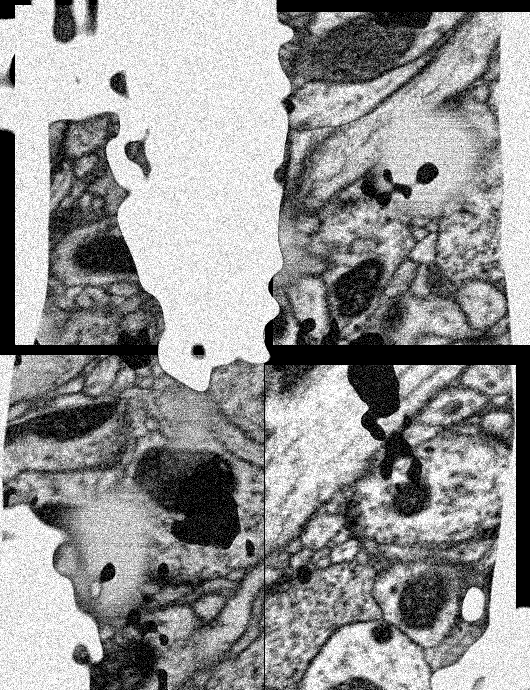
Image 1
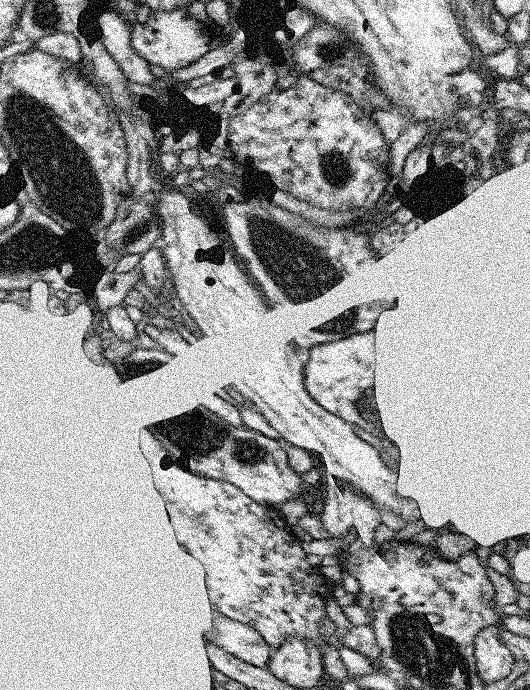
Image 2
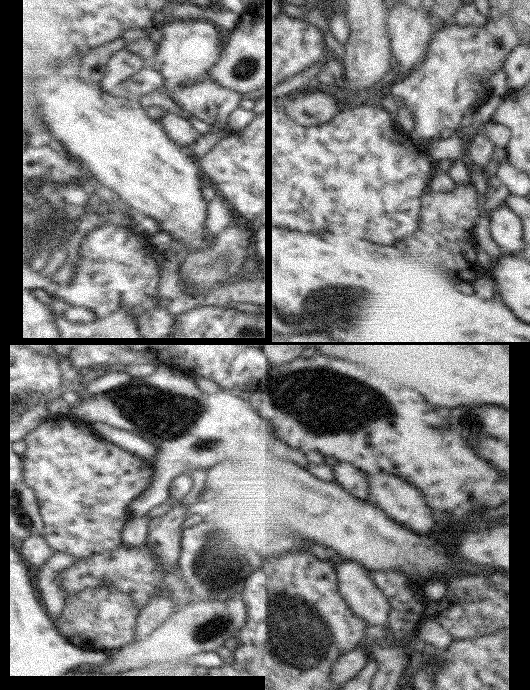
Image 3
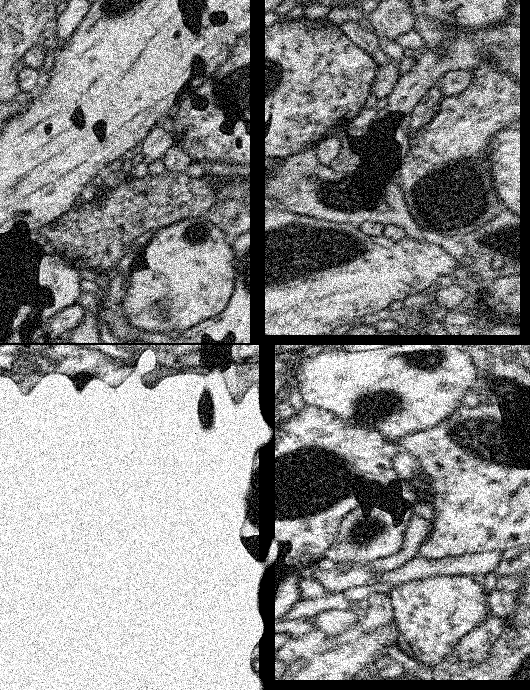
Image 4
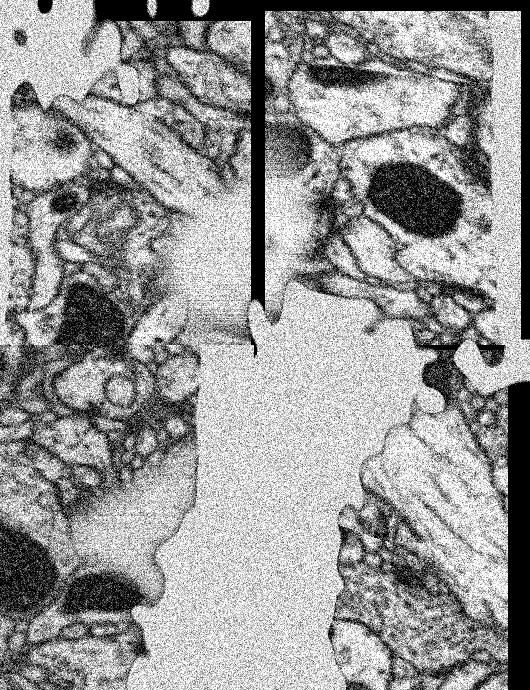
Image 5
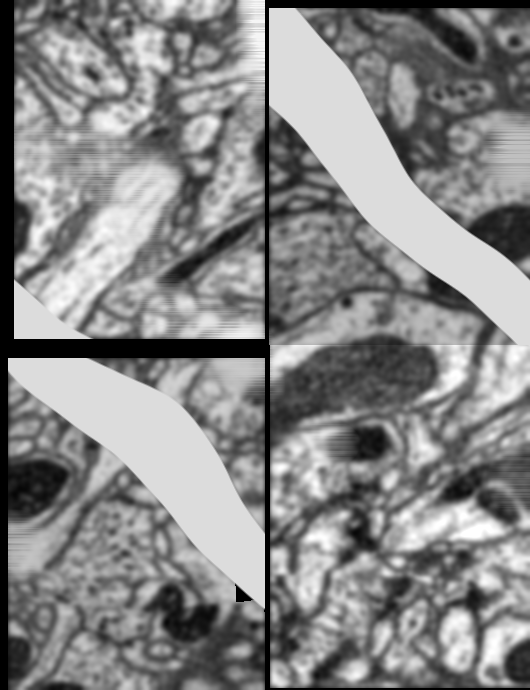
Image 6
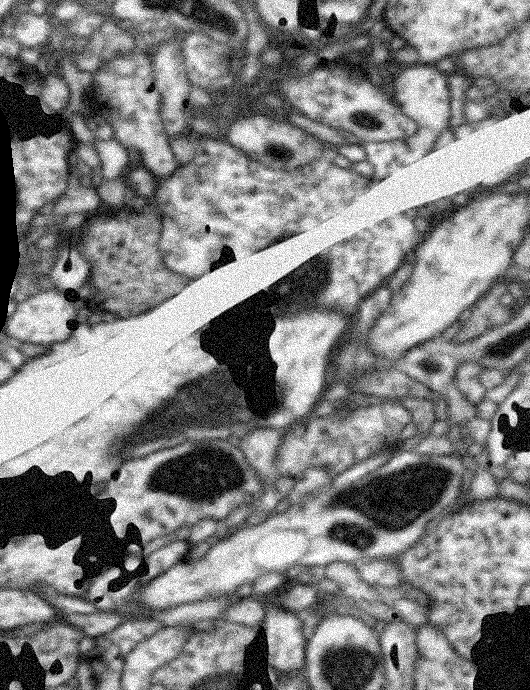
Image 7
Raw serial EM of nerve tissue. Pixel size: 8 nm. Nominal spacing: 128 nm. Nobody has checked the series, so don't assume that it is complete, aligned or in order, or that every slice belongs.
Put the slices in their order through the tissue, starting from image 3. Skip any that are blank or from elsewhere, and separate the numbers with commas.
3, 7, 6, 2, 1, 5, 4

